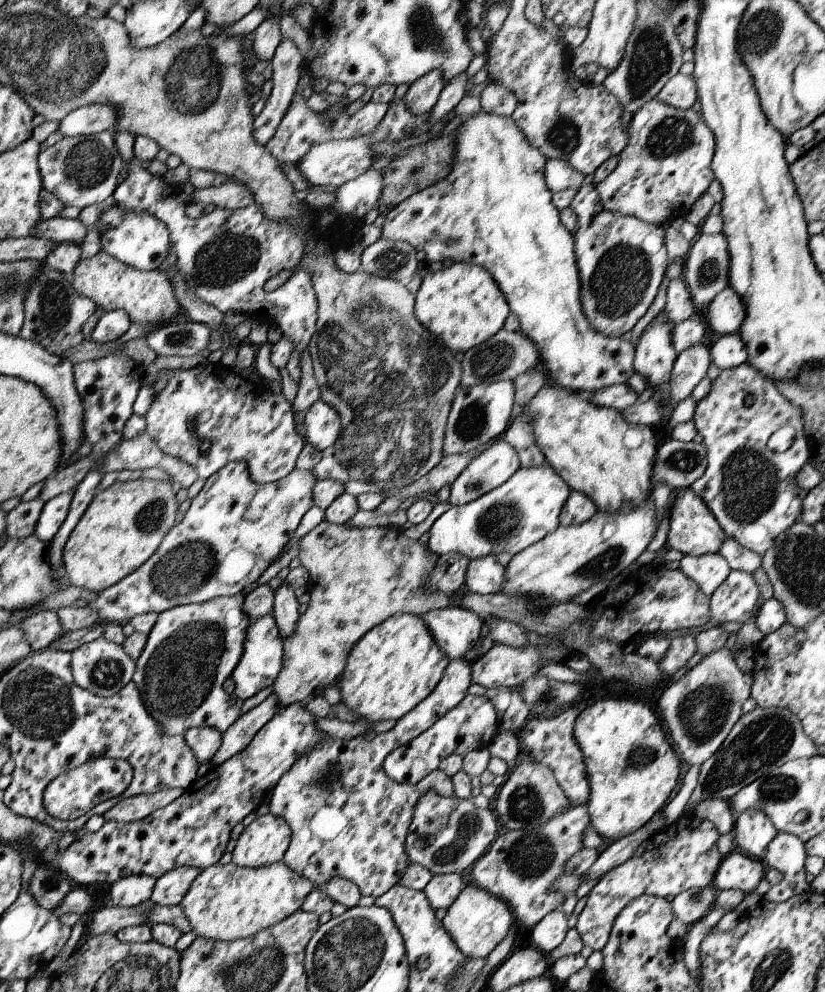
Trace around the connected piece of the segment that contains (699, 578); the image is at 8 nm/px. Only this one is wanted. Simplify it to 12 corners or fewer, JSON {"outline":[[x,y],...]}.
{"outline":[[718,554],[684,556],[681,572],[712,596],[732,572]]}

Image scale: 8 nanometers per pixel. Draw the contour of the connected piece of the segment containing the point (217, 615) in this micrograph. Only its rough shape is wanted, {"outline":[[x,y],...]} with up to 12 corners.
{"outline":[[246,592],[158,614],[133,682],[166,736],[224,734]]}

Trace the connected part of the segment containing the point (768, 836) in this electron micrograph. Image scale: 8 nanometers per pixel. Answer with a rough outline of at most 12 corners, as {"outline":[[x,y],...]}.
{"outline":[[762,810],[735,814],[735,849],[762,860],[778,834]]}

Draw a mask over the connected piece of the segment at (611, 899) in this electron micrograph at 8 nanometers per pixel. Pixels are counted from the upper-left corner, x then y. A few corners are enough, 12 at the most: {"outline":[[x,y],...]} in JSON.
{"outline":[[686,808],[590,890],[574,929],[602,951],[634,898],[711,885],[724,858]]}

